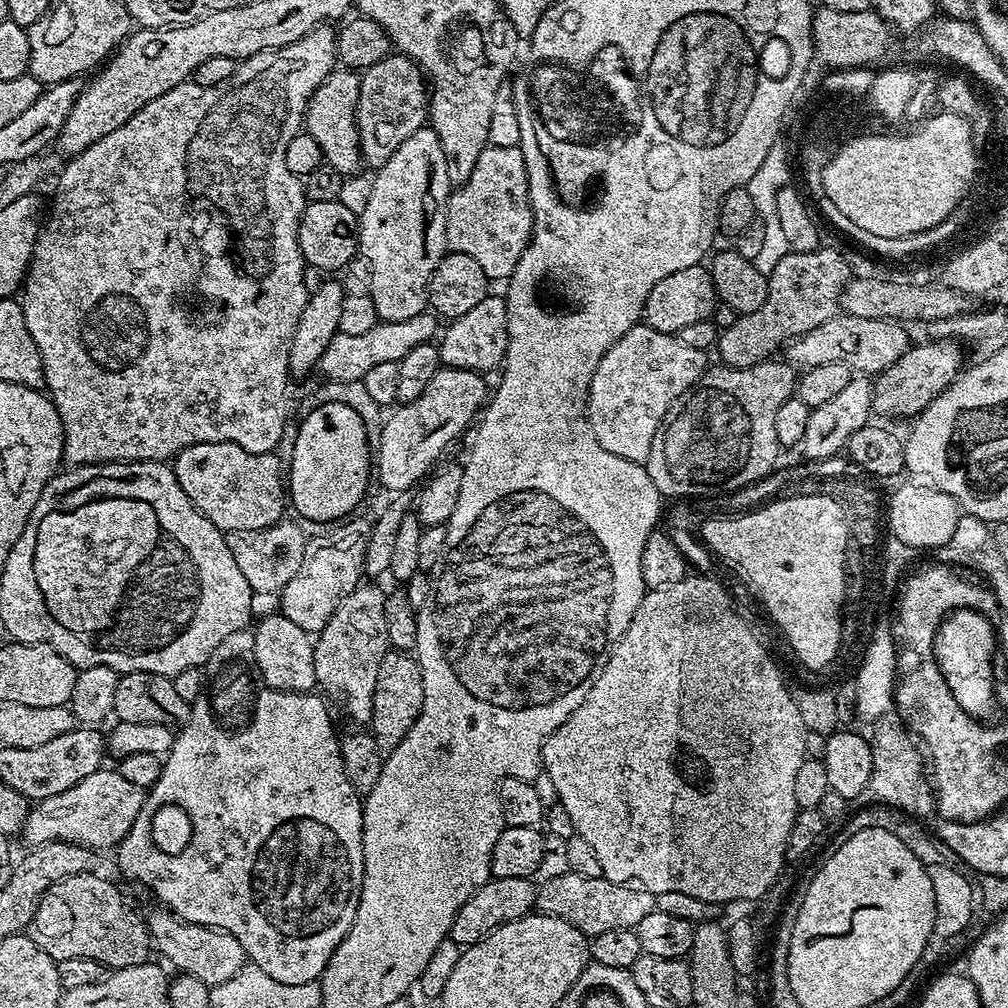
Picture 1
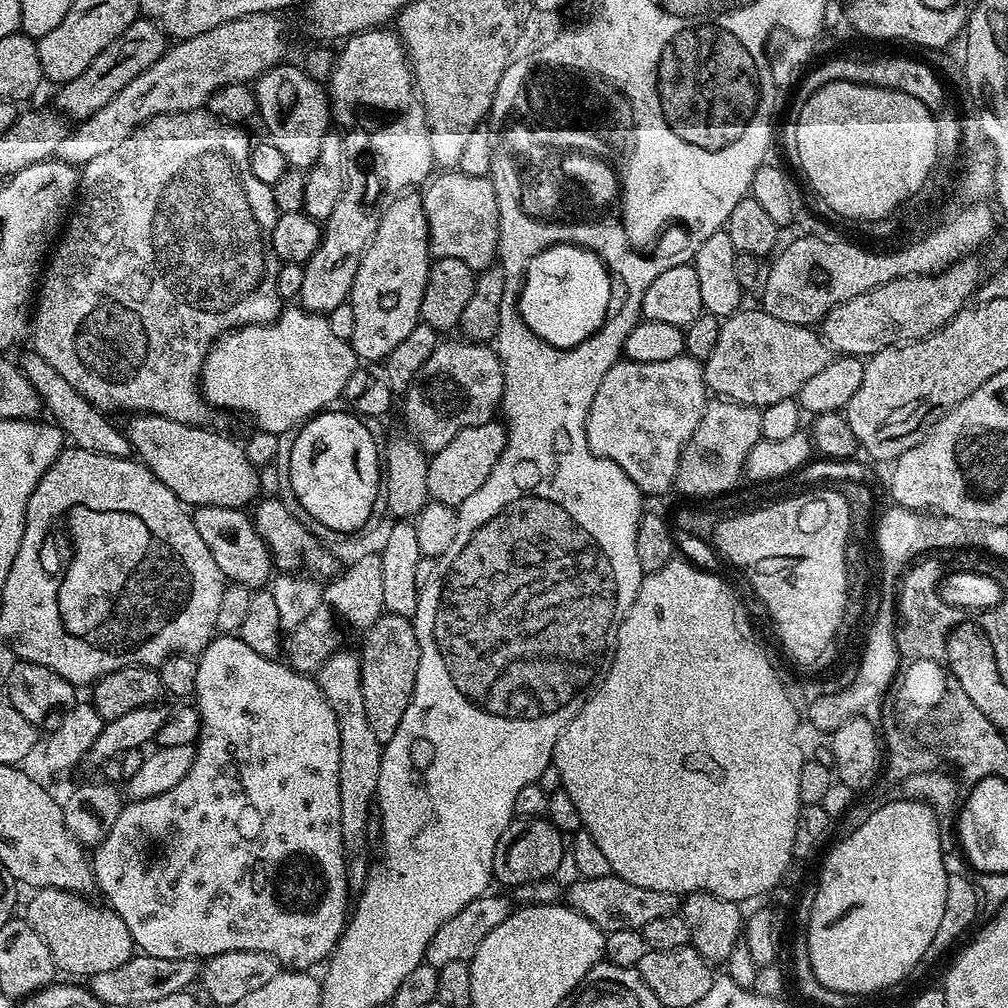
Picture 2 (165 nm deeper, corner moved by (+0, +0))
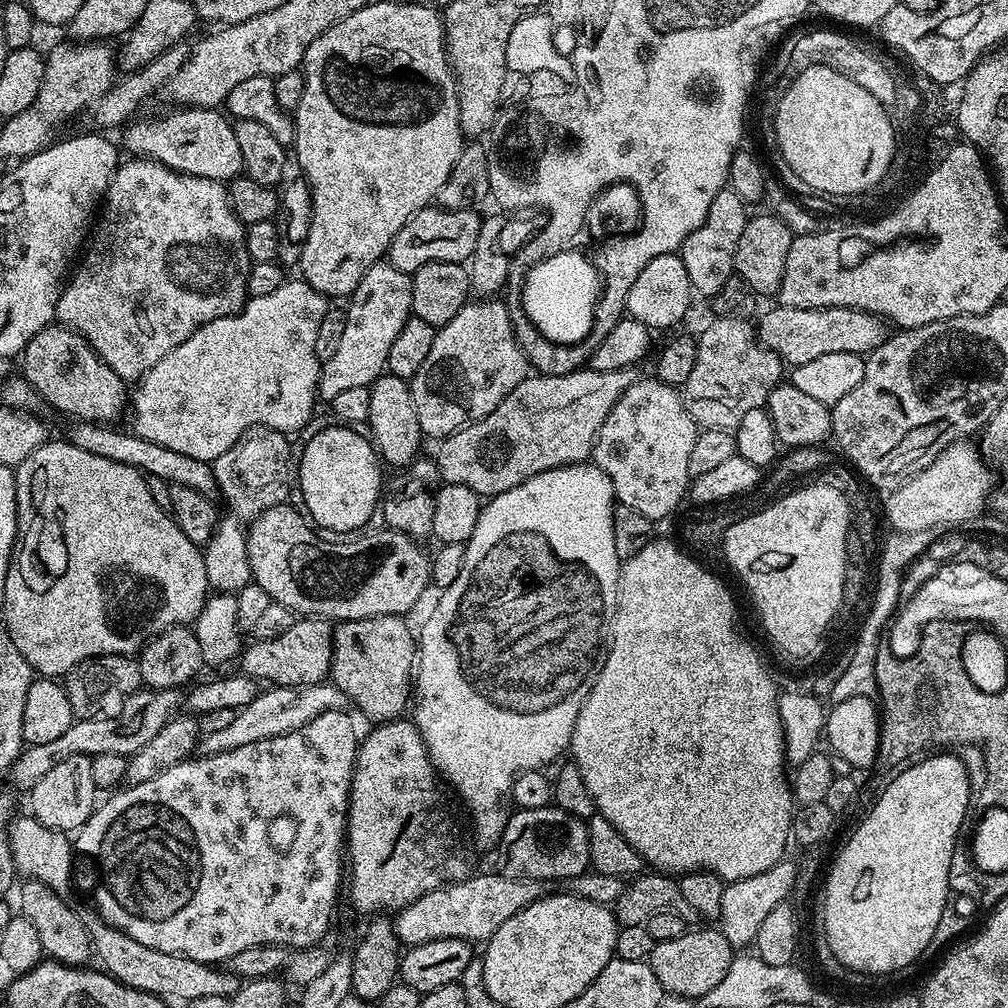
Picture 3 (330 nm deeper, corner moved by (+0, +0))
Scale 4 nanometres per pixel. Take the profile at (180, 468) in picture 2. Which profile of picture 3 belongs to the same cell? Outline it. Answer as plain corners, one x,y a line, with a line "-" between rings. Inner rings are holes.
49,326
43,328
30,342
25,346
22,353
24,360
24,369
22,375
25,380
34,386
34,390
40,395
41,401
52,408
57,408
60,412
65,412
68,416
77,416
75,419
80,422
91,422
94,424
111,425
112,420
116,420
120,415
125,415
126,409
130,404
129,385
106,362
100,360
100,355
87,344
82,337
73,332
67,326

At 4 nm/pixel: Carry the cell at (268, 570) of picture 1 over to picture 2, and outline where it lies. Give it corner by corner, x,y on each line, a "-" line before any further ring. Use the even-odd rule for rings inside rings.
202,506
192,512
192,521
214,562
218,562
218,570
222,570
231,583
245,584
249,590
256,590
273,579
272,551
258,534
253,517
247,511
226,506

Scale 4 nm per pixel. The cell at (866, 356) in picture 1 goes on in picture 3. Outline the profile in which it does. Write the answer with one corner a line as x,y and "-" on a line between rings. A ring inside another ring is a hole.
716,316
705,326
704,333
699,333
696,345
698,358
690,378
682,385
682,395
684,405
701,429
736,429
749,410
765,407
768,395
782,383
781,358
761,344
751,319

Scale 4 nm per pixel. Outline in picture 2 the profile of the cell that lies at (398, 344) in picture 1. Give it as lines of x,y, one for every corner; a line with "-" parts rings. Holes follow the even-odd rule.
299,306
285,307
268,324
246,324
225,332
208,351
200,371
200,387
213,409
229,408
232,412
241,412
249,416
261,432
291,433
305,420
335,405
332,403
343,397
346,378
354,374
356,367
358,357
355,350
349,341
331,332
327,315
308,312

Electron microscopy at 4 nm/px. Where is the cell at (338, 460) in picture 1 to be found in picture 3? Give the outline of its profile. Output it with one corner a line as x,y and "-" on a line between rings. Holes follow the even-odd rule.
352,426
335,427
324,428
305,442
304,453
298,456
298,488
300,484
303,511
317,529
329,528
332,534
352,534
363,529
363,524
375,512
377,515
382,500
382,461
363,431
360,433

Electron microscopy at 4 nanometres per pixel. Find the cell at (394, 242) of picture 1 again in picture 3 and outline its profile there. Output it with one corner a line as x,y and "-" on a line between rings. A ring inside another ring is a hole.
377,262
373,268
366,270
347,304
340,345
329,360
321,363
320,377
316,383
319,399
324,402
331,402
338,394
354,386
368,388
378,377
385,375
390,345
412,315
409,273
398,270
393,264

